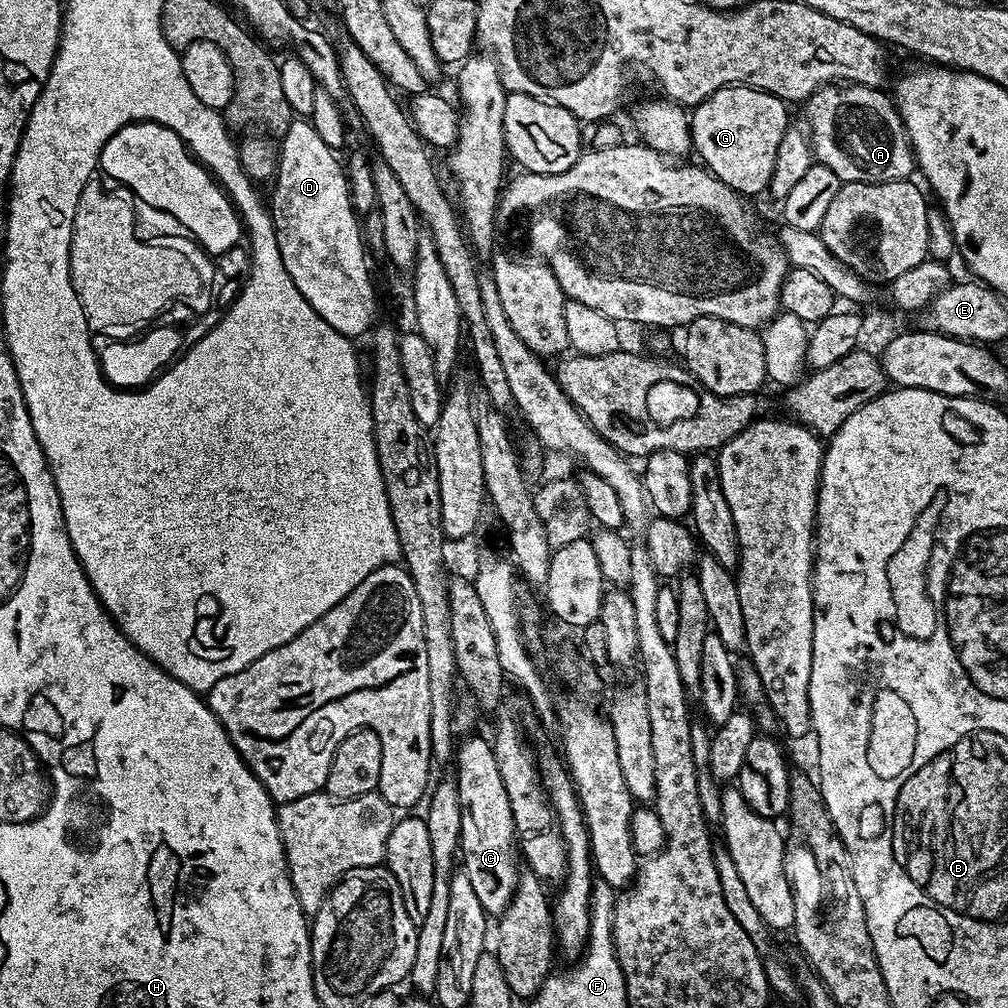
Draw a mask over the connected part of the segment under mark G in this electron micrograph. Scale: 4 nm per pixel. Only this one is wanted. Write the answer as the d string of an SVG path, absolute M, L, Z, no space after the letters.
M733 86L719 88L710 98L690 112L692 147L700 155L703 167L745 198L763 193L774 172L774 154L778 142L790 127L785 101L758 88Z

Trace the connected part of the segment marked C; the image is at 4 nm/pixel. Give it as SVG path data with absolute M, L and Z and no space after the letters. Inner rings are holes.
M468 734L459 741L454 753L456 773L454 779L458 786L458 802L462 806L462 830L460 831L460 851L462 870L466 878L474 885L474 895L482 902L482 910L490 918L499 918L510 906L512 895L515 894L516 883L521 869L516 866L518 860L518 833L514 814L510 806L510 798L506 794L506 786L502 774L498 770L498 762L494 758L491 743L477 734Z

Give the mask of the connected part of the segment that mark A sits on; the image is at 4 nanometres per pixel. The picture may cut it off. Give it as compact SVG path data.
M827 84L808 97L803 105L808 115L806 131L810 137L812 155L825 164L841 182L849 184L885 184L895 180L907 180L914 172L912 146L908 143L908 132L891 95L879 88L867 88L861 84Z

